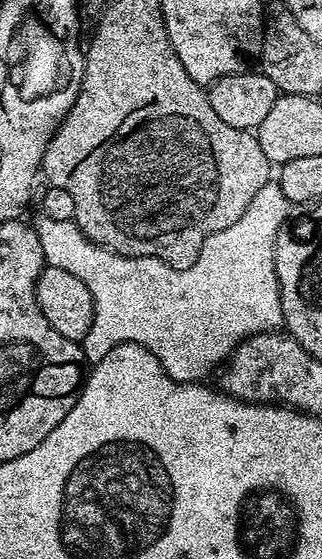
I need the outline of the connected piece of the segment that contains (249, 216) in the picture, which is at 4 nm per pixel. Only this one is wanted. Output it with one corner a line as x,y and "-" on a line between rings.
271,181
264,185
264,189
260,189
260,193
256,193
256,197
252,197
252,205
248,205
248,209
244,209
244,217
240,217
240,221
236,221
232,225
228,225
228,229
220,229
216,233
212,233
208,237
208,241
204,241
204,245
200,249
200,257
197,261
192,264
188,269
184,269
181,271
180,269
172,269
167,263
164,261
160,261
159,259
153,259
152,257
136,257
135,259
131,255
118,255
115,251
109,251
108,248
100,246
98,243
93,243
90,238
78,228
77,223
74,222
73,219
69,219
68,221
52,221
52,217
48,217
47,215
42,215
39,218
39,223
35,222
33,224
34,232
36,233
36,237
40,237
40,247
42,252
44,253
44,257
46,258
45,266
55,267
56,269
68,269
68,273
72,273
75,277
80,277
80,281
84,281
84,285
88,285
88,293
92,293
92,301
94,302
94,316
92,317
92,329
88,329
88,333
83,337
81,345
82,352
86,355
87,364
93,365
95,363
99,363
106,354
113,349
116,345
120,345
121,343
135,343
136,345
140,345
141,347
147,347
149,351
151,351
156,357
156,361
160,361
160,365
164,369
164,373
168,373
168,377
172,377
175,379
177,383
197,383
199,381
205,380
205,375
209,373
209,371
217,372
219,370
220,365
225,364
226,360
229,359
230,354
233,353
240,346
243,341
245,341
248,337
252,337
253,335
259,335
260,333
264,333
265,331
278,331
279,328
283,326
282,322
282,294
280,293
280,289
278,288
278,278
276,277
276,265
274,264
274,246
276,245
276,233
280,229
280,225
286,219
286,216
291,214
292,205
287,199
284,197
284,193
278,187
277,182

